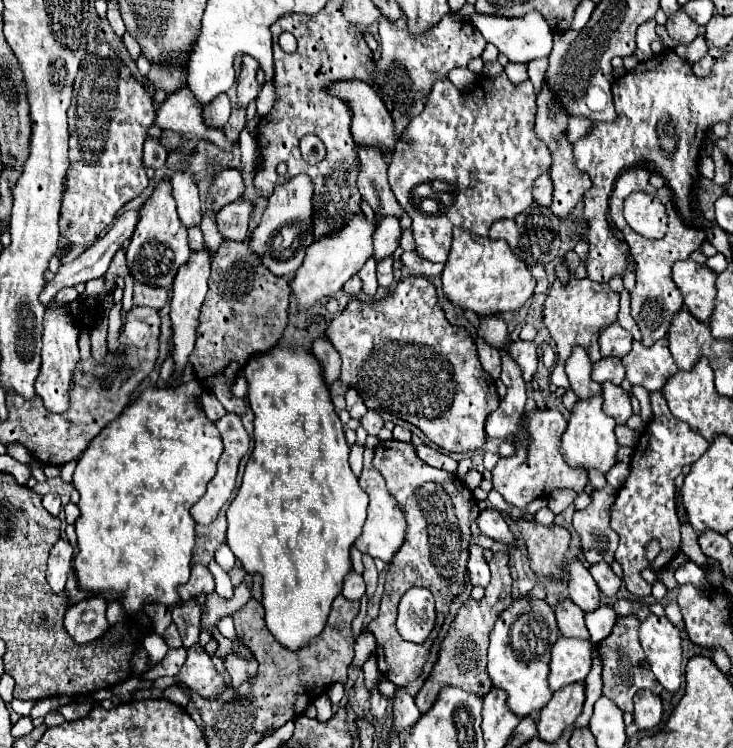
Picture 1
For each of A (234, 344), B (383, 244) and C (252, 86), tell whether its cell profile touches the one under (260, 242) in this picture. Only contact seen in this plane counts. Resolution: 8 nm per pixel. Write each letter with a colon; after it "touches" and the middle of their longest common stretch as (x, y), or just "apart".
A: touches (262, 263)
B: apart
C: apart

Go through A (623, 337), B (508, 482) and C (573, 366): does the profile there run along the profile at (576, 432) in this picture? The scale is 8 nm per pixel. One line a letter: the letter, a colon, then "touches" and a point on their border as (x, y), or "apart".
A: apart
B: touches (563, 456)
C: touches (589, 397)

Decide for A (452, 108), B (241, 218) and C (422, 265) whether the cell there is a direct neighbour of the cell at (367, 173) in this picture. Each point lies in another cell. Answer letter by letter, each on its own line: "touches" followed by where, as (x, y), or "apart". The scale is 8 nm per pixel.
A: touches (391, 188)
B: apart
C: apart

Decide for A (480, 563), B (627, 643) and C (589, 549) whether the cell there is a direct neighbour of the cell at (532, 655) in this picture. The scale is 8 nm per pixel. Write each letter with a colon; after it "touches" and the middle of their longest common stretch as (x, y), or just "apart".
A: apart
B: apart
C: apart

